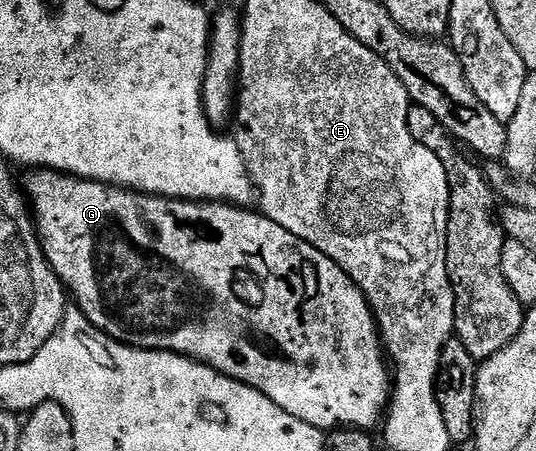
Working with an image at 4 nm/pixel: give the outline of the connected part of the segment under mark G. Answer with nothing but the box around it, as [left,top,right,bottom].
[26,169,393,433]

